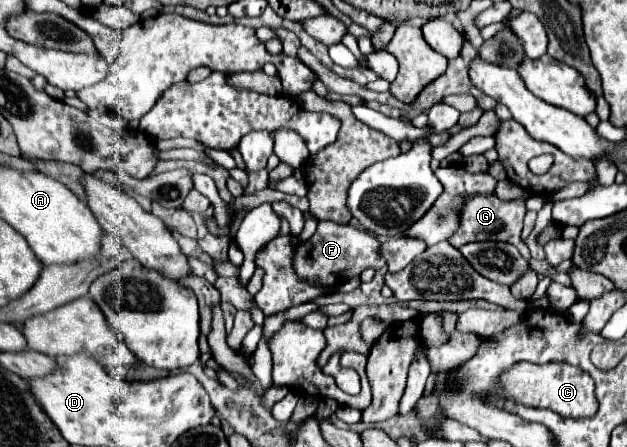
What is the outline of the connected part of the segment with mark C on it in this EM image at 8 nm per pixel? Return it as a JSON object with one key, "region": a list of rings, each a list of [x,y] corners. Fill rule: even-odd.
{"region":[[[519,363],[511,371],[501,375],[499,393],[523,405],[553,409],[555,413],[567,417],[591,417],[591,413],[595,413],[595,409],[599,407],[595,399],[595,381],[591,379],[591,375],[567,363],[547,363],[547,365]]]}

